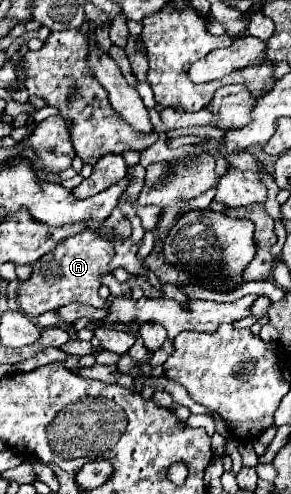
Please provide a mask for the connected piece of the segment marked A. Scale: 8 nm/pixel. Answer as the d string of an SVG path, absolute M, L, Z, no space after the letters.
M80 232L72 238L66 238L56 246L54 254L44 254L34 266L32 266L32 276L28 280L20 282L18 288L18 306L20 310L36 318L44 312L56 310L58 306L70 304L70 302L82 302L90 304L94 308L102 308L106 304L104 298L100 298L98 288L100 288L100 278L102 274L108 274L108 264L114 258L114 244L100 238L96 232Z

